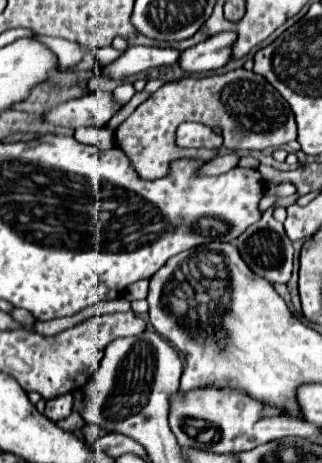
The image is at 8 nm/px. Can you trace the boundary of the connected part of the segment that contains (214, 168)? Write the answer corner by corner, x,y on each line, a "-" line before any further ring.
227,153
223,157
215,157
215,159
207,161
201,171
207,173
207,175
221,175
221,173
227,173
233,167
237,167
239,165
239,159
241,159
239,153

